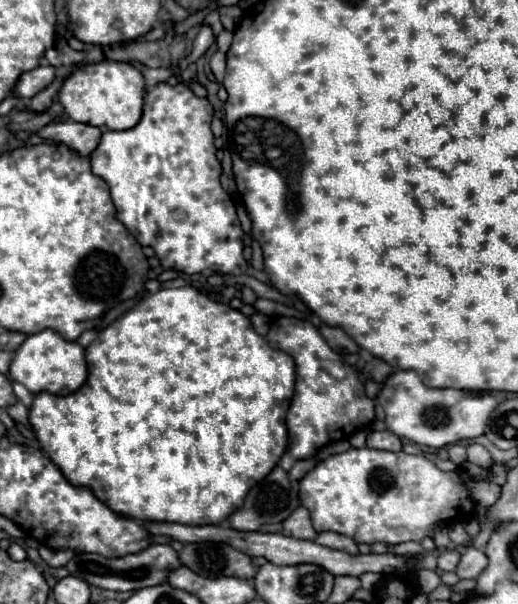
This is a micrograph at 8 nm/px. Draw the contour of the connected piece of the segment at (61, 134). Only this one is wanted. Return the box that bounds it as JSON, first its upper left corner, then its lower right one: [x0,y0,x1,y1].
[38,121,102,155]

